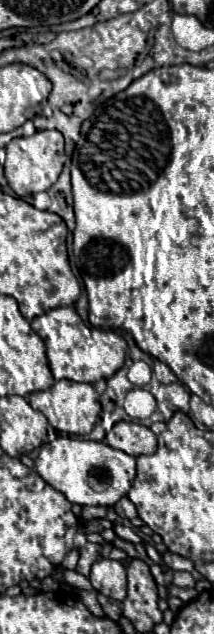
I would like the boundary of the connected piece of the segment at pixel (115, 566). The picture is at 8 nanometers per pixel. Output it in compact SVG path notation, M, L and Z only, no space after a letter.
M100 559L92 565L90 583L102 595L122 601L127 595L127 572L123 562L112 559Z

